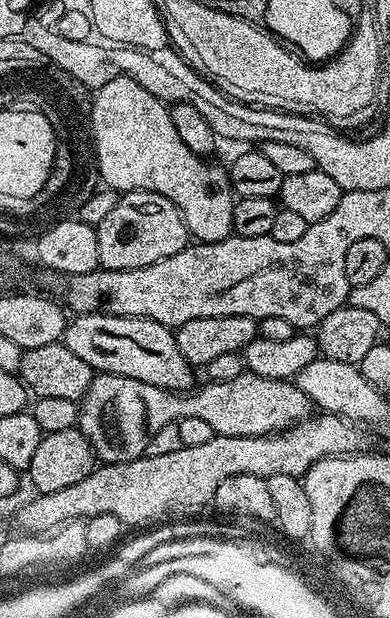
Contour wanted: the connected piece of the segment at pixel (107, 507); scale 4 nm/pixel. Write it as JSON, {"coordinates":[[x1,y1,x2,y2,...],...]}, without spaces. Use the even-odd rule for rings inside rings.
{"coordinates":[[320,412,279,434,218,434,206,444,198,444,194,448,183,446,178,448,178,452,169,452,167,456,145,454,143,458,129,462,100,464,90,472,90,476,86,476,86,480,70,484,70,488,32,496,16,514,20,521,19,529,29,535,47,535,73,520,87,520,103,514,118,516,118,520,132,527,139,522,148,522,167,510,204,506,207,502,209,505,216,497,218,484,230,476,249,474,267,480,270,476,286,474,300,478,318,460,367,451,368,438,360,430,363,429,347,418]]}

